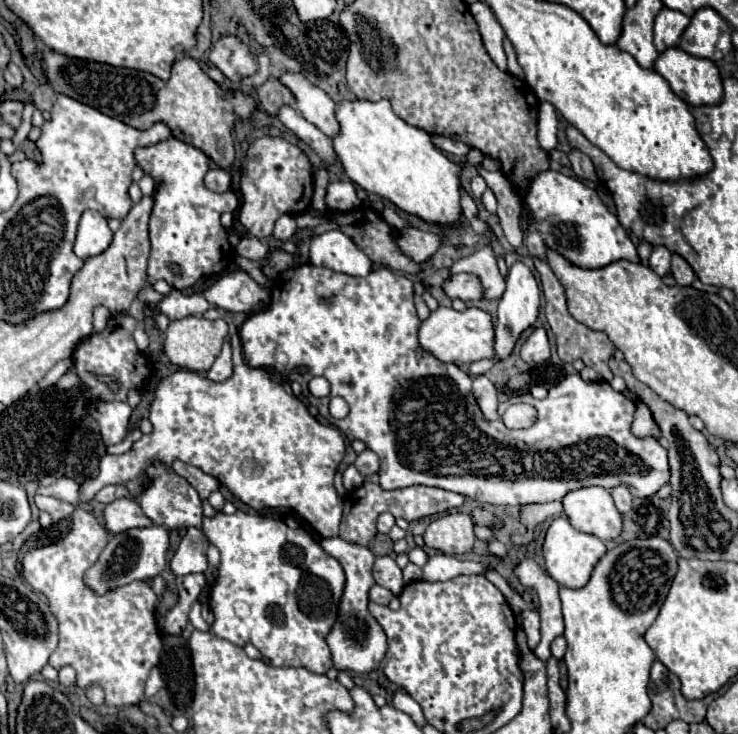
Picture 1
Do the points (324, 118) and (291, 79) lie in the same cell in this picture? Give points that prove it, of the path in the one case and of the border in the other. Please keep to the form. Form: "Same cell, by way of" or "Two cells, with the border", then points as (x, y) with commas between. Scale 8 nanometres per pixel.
Same cell, by way of (322, 112)

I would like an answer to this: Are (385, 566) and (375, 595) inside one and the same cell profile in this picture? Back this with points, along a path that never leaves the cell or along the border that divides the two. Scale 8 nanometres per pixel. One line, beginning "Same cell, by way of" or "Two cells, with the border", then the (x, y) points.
Two cells, with the border (375, 584), (381, 585), (382, 587), (389, 589), (395, 596)

